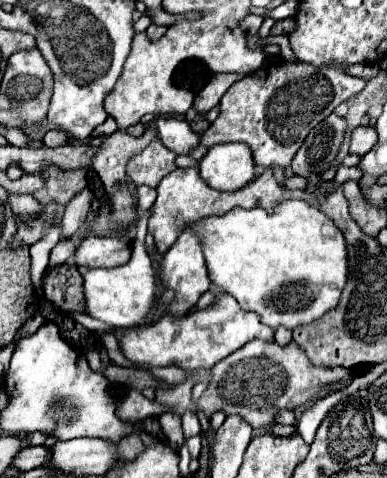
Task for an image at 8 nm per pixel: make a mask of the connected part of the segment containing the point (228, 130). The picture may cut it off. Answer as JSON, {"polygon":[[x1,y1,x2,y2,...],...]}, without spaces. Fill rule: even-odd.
{"polygon":[[267,58,265,62,271,62,271,68,259,68,255,74,243,76,223,94,217,120,199,134,201,146,245,142,257,164,265,168,287,168,309,130,325,120,341,102,361,92,367,80,349,76,337,68,279,62,279,58]]}

